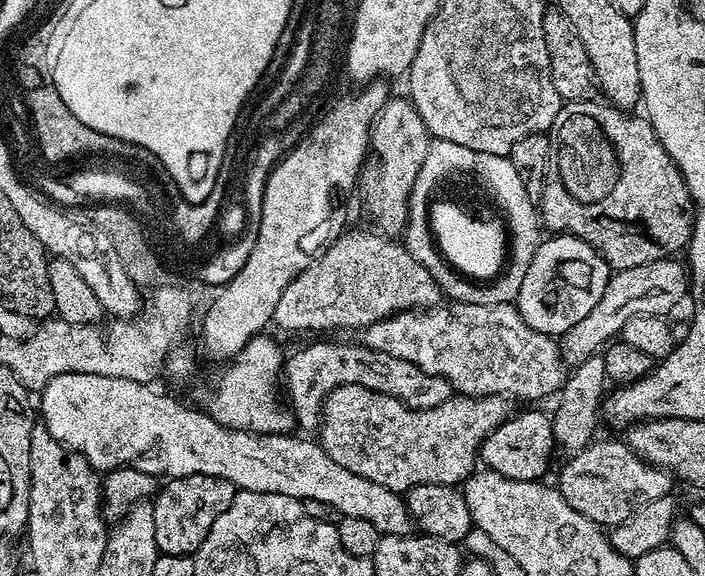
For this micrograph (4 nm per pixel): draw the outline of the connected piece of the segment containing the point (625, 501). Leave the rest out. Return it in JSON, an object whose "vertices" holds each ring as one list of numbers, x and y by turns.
{"vertices":[[593,439,581,452,569,455,560,472,560,493,578,514,601,526,615,526,629,520,642,506,673,491,671,472,646,463,623,439]]}

